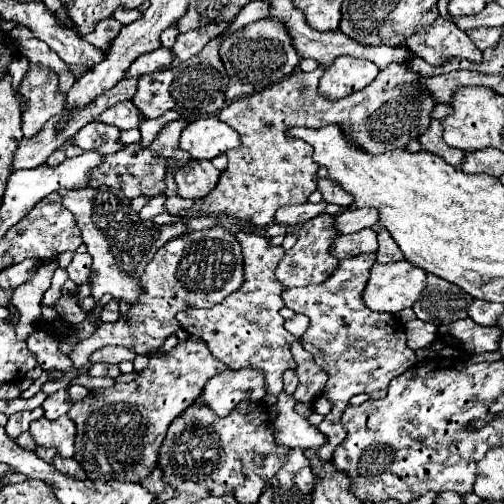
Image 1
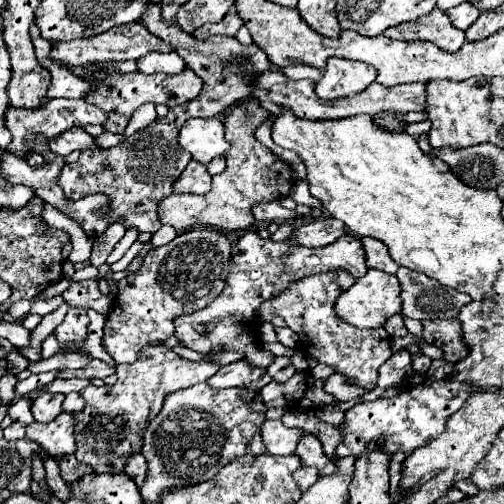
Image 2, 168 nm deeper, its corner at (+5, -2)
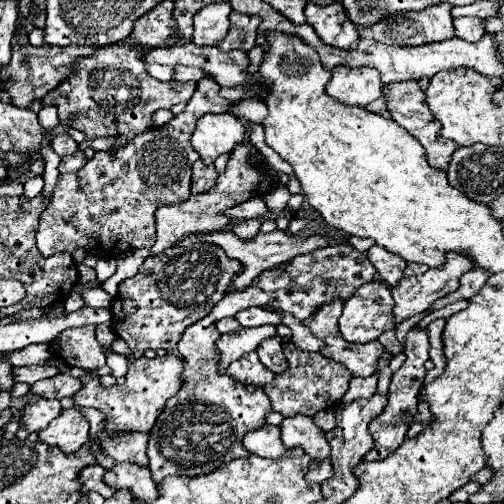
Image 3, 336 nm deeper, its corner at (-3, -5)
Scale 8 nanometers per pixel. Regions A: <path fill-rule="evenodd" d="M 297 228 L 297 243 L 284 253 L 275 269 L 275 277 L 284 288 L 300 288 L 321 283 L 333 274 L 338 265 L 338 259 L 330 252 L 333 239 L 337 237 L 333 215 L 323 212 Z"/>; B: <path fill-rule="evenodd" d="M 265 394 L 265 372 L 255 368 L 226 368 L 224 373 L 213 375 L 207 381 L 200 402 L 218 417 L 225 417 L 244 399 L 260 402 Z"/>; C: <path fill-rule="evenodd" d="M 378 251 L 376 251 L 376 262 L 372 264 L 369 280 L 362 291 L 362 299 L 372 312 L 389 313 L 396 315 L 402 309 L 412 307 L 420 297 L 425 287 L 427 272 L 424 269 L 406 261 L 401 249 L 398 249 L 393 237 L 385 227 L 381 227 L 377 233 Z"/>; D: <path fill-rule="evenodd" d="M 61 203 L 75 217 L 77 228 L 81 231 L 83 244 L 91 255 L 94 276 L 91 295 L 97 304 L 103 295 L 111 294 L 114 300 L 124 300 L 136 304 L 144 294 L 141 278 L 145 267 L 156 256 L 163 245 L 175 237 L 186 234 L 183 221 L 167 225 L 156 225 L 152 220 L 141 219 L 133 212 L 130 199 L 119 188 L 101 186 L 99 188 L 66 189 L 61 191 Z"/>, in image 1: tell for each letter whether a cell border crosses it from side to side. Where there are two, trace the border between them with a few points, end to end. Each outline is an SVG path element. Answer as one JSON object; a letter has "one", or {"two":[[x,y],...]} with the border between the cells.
{"A":"one","B":"one","C":{"two":[[403,257],[401,260],[394,262],[375,262]]},"D":"one"}

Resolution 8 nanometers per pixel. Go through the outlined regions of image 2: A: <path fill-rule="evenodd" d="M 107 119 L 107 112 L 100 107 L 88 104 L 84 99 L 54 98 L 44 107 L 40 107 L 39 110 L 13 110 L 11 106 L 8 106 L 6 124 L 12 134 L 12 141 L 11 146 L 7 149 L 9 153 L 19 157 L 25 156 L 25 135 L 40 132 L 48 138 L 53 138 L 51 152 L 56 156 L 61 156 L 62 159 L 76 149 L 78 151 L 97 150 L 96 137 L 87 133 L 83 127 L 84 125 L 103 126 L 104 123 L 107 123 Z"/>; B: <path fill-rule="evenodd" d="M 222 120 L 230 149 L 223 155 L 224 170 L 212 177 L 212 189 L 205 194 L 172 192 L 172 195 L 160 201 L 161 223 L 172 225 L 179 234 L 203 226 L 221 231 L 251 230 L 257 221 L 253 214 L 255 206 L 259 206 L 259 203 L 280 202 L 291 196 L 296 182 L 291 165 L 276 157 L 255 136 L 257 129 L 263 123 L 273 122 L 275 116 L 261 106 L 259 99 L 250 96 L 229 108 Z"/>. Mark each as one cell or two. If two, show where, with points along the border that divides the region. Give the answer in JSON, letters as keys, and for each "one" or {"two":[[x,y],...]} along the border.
{"A":{"two":[[82,128],[80,126],[72,126],[53,138]]},"B":"one"}

